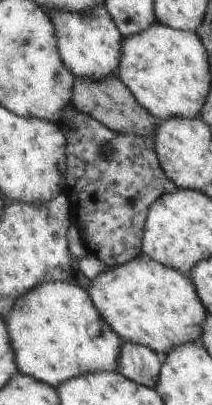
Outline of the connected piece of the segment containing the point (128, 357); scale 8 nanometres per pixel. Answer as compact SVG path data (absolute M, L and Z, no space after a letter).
M124 342L117 373L138 383L154 388L158 384L163 358L152 349L133 342Z

